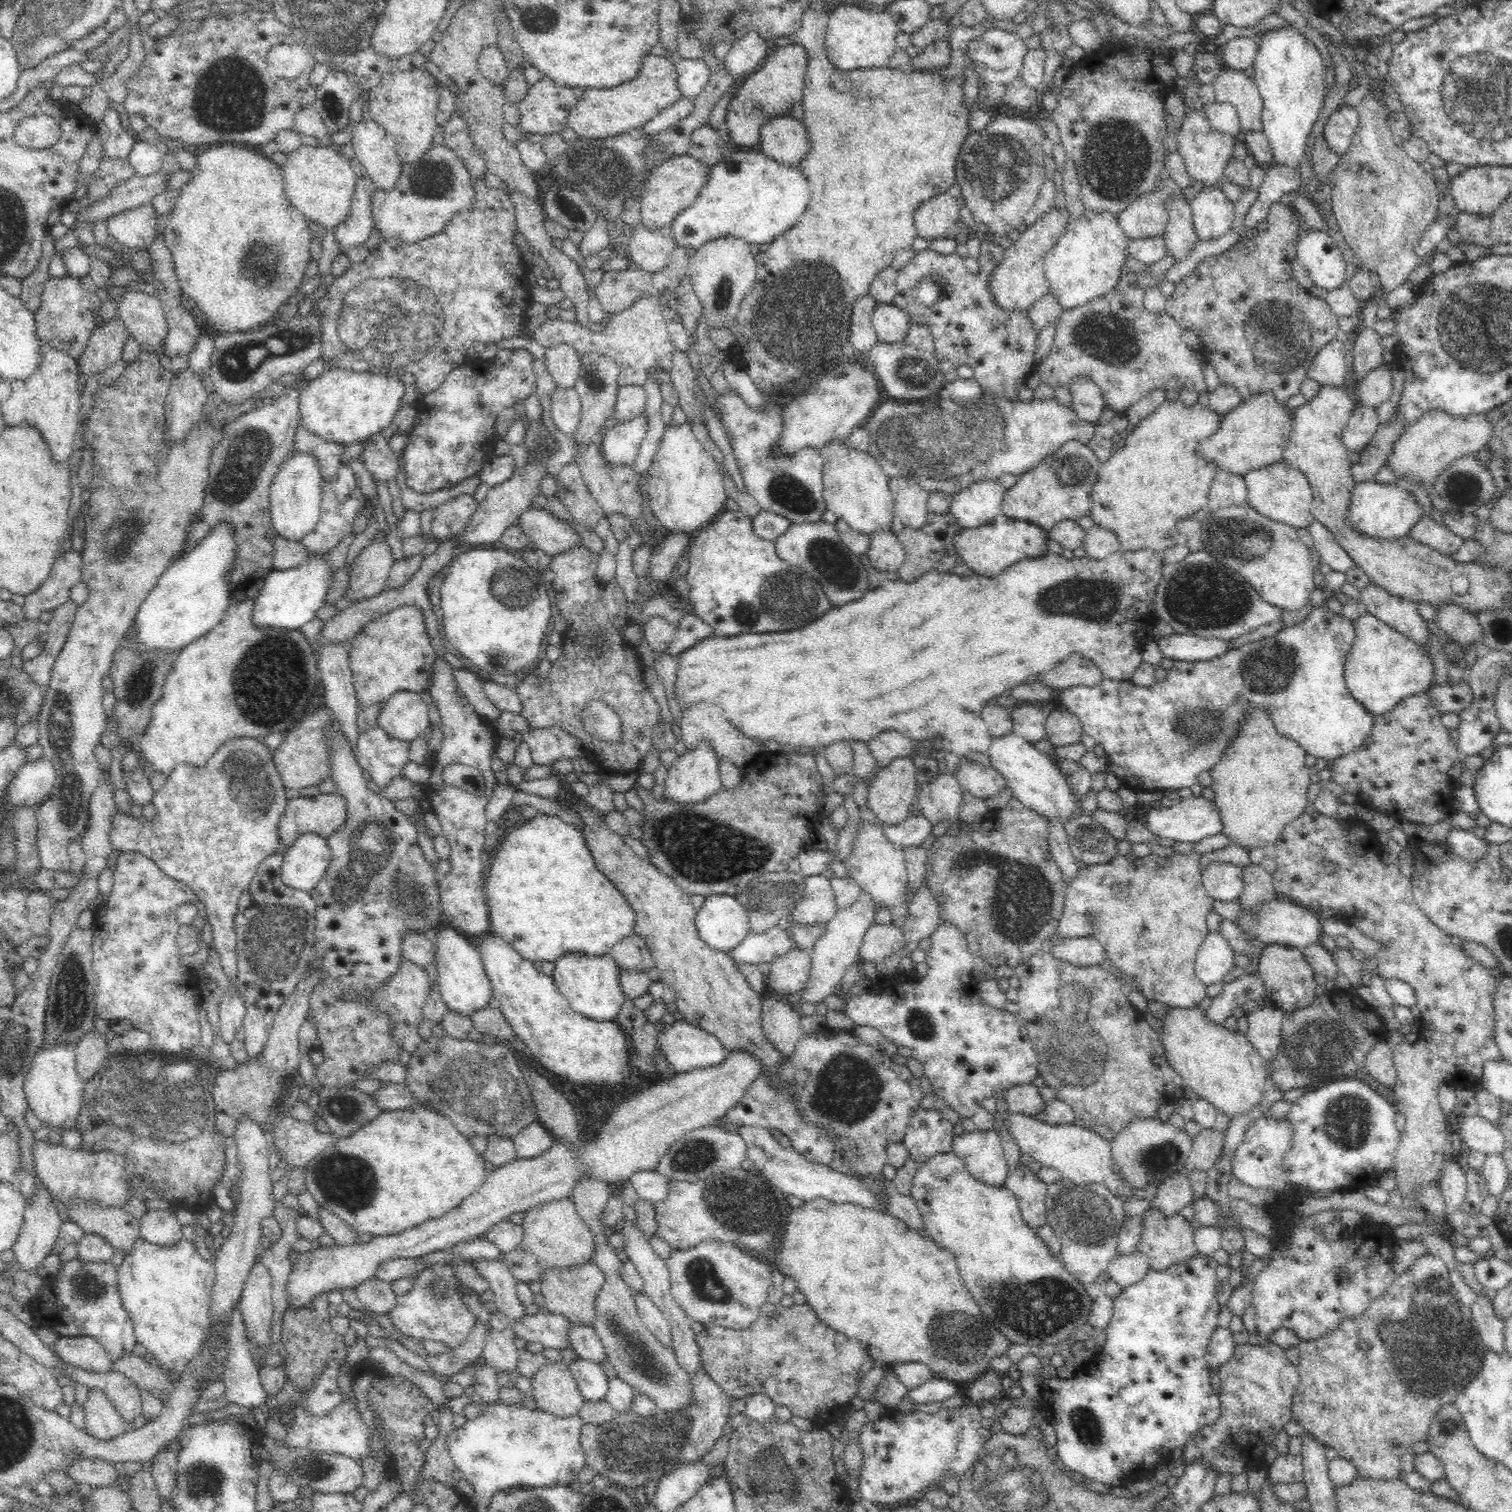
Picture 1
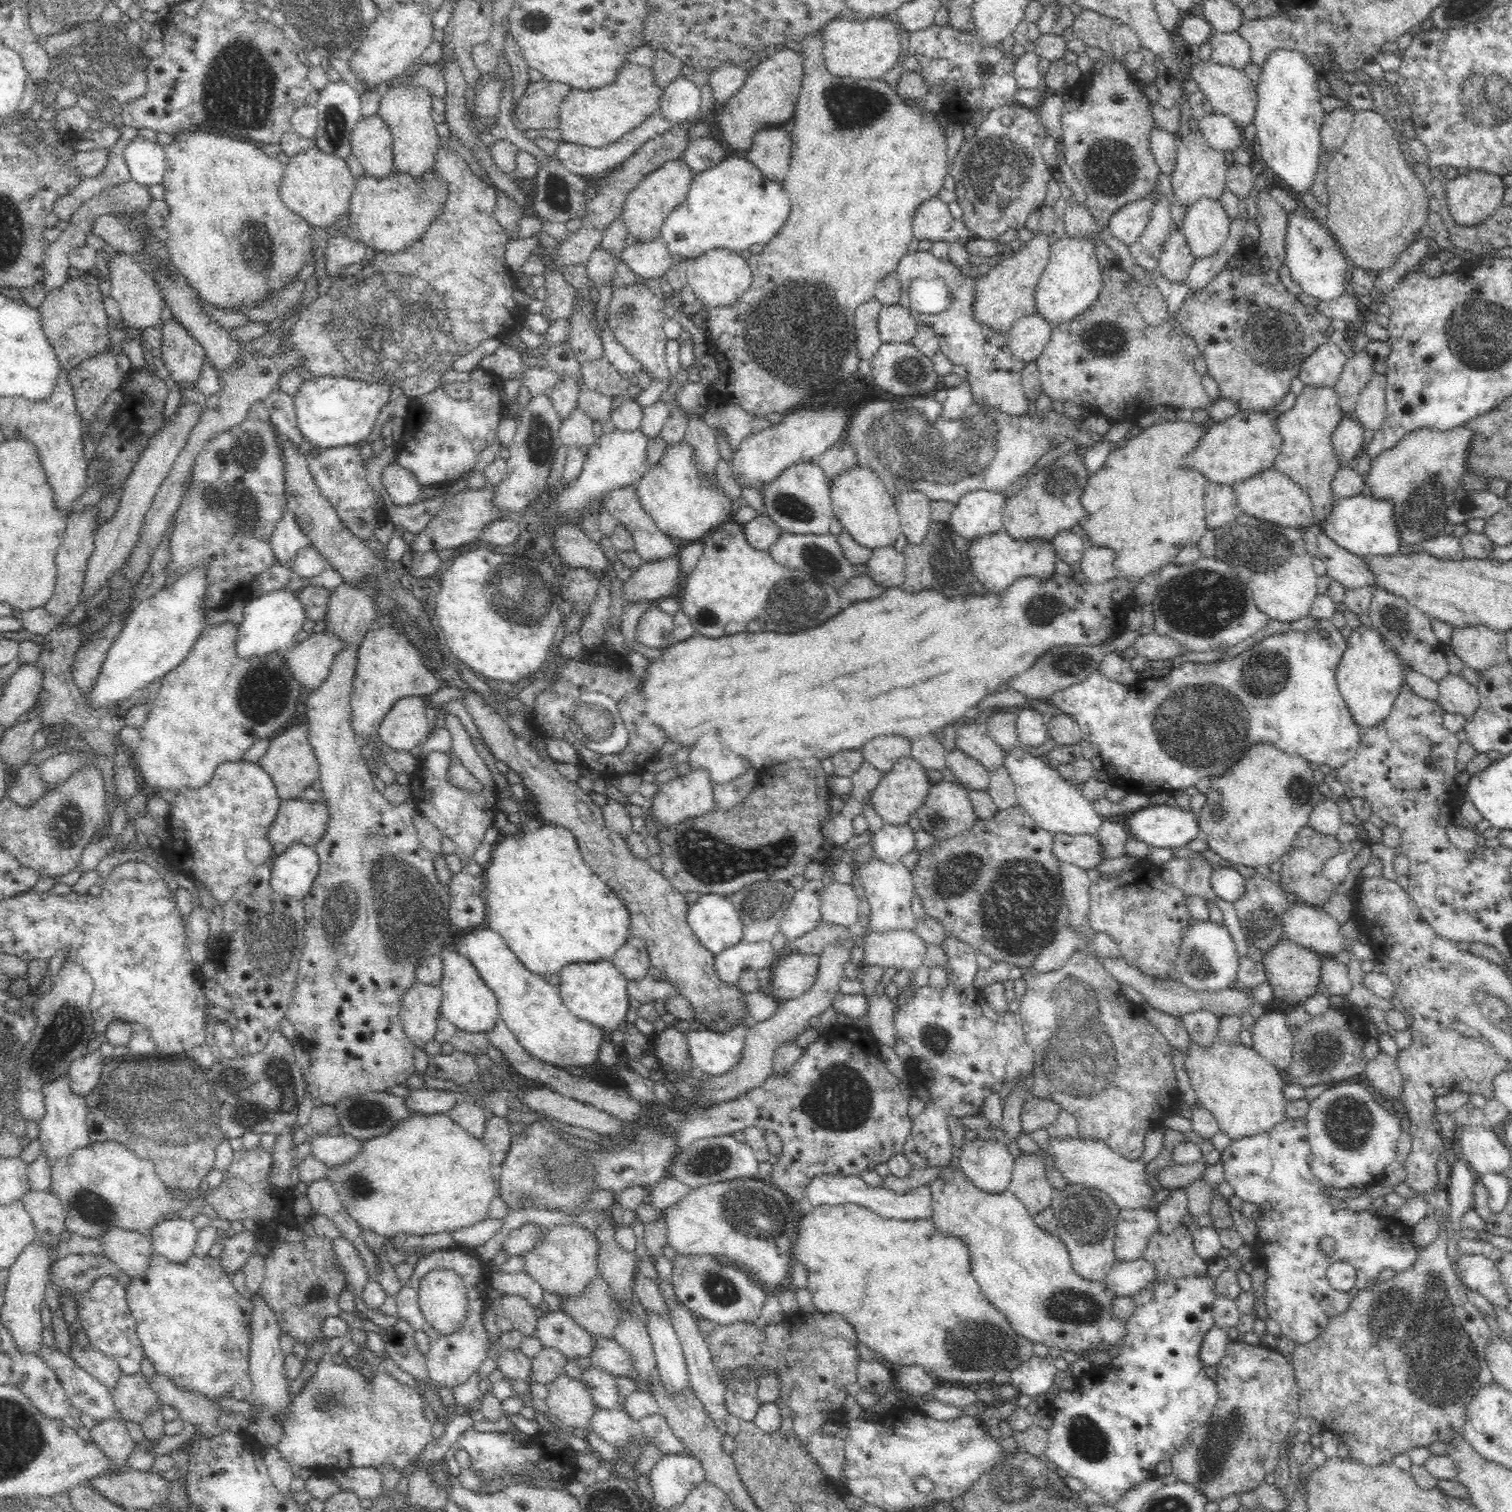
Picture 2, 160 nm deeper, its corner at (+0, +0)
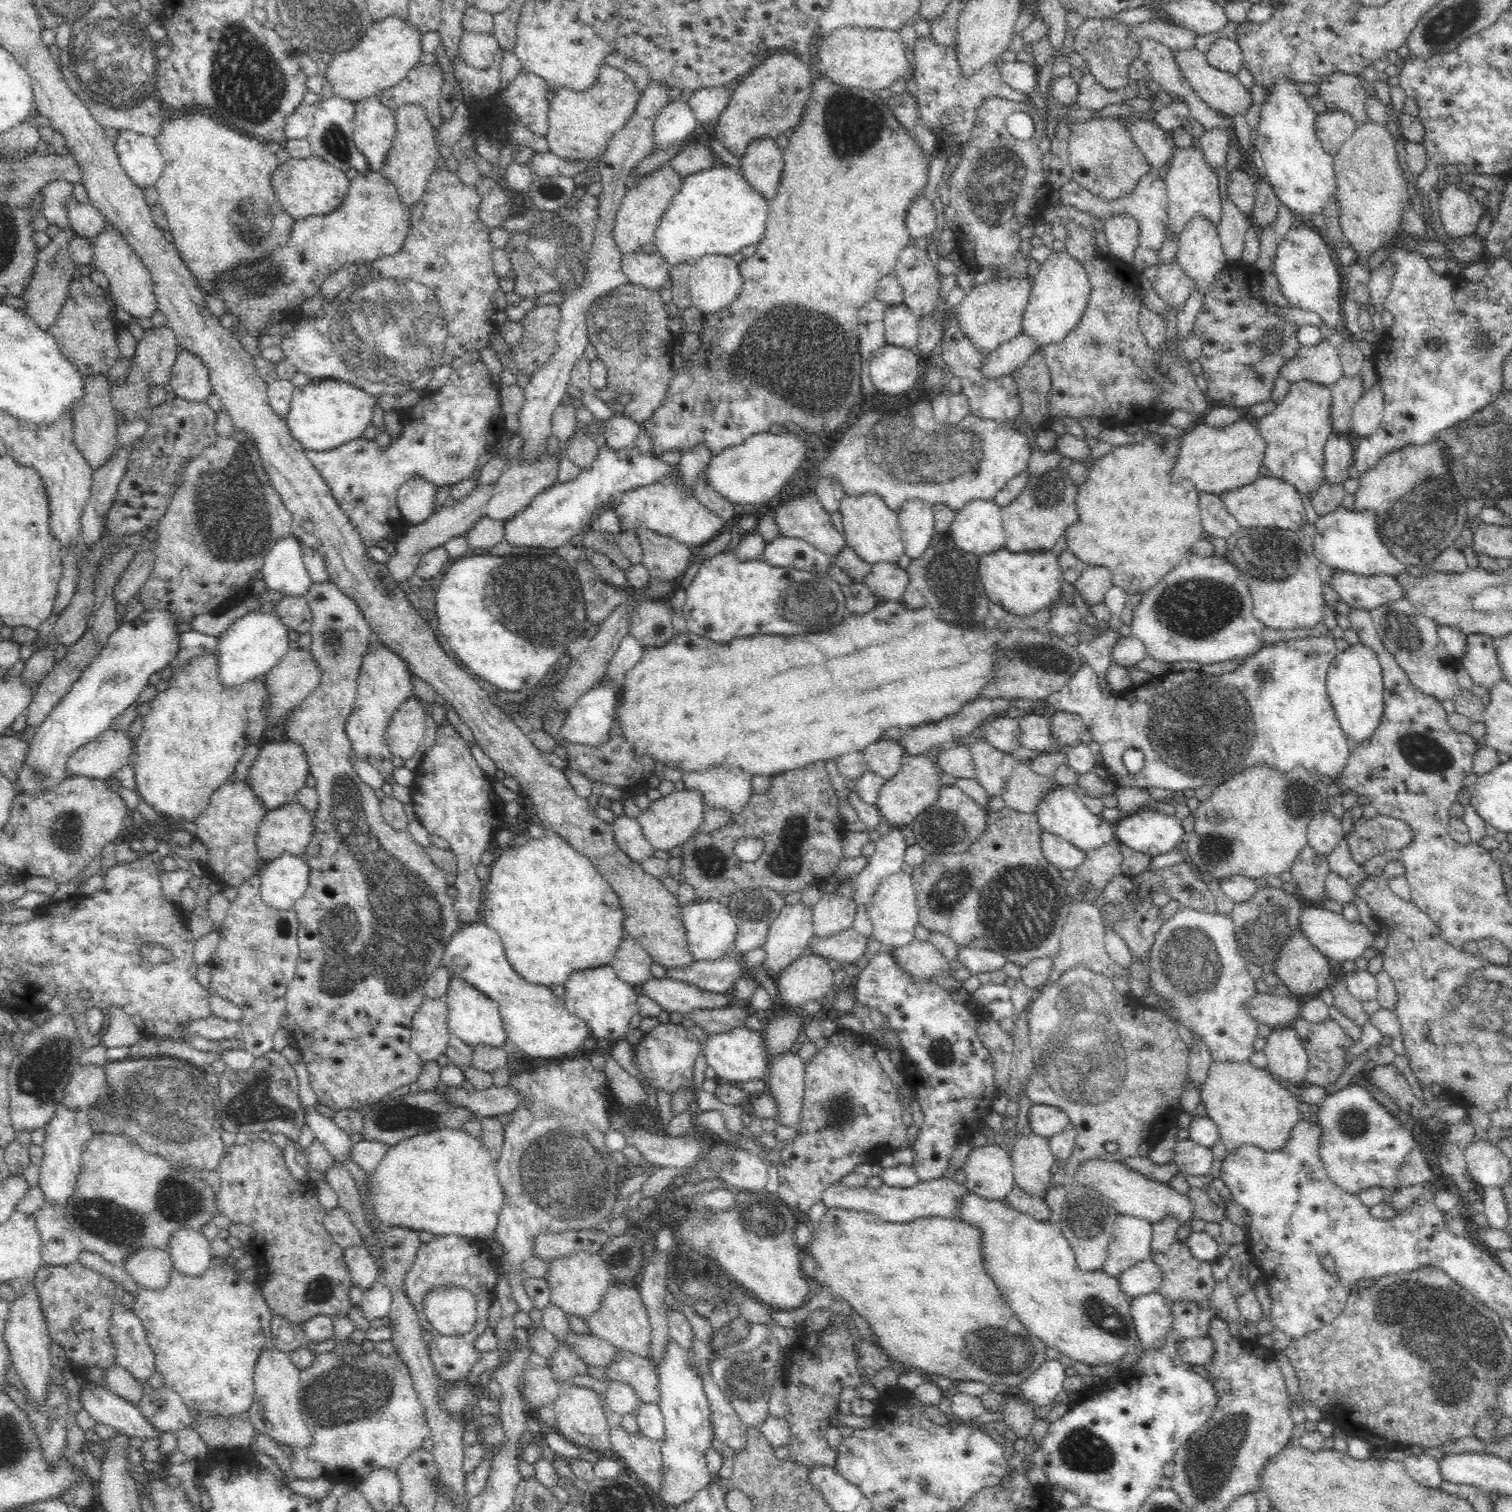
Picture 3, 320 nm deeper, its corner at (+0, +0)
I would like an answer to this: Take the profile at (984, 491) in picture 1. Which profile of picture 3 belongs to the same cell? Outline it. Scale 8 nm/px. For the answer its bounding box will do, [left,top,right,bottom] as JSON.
[949,499,1005,557]

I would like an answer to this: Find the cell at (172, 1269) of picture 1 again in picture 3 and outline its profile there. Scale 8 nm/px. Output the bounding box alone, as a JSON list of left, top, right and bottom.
[132,1256,274,1417]

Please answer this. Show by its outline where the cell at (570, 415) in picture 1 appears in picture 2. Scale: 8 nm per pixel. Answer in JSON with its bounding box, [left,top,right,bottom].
[560,406,595,447]

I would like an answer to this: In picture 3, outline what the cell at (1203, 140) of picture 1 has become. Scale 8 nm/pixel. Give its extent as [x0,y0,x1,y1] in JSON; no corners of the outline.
[1165,144,1222,238]

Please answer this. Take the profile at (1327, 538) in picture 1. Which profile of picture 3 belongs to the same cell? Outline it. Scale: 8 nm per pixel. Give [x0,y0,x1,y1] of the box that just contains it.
[1331,570,1404,611]

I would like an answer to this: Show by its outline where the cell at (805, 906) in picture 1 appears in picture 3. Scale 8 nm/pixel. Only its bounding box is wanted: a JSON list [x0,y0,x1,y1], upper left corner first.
[762,900,814,979]

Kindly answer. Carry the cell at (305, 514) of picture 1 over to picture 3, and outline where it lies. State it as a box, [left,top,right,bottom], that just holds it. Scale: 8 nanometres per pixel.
[261,534,313,597]

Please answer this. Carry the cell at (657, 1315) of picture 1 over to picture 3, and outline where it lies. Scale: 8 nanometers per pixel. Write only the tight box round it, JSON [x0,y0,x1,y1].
[656,1340,715,1510]

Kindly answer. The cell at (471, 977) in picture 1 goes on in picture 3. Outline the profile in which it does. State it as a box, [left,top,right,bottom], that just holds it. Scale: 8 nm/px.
[444,975,507,1048]

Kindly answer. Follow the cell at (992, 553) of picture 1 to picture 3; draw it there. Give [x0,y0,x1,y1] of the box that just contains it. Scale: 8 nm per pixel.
[978,548,1064,616]

